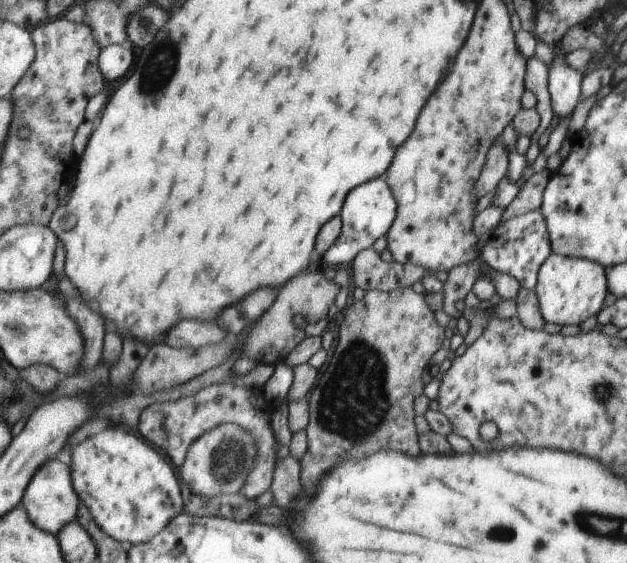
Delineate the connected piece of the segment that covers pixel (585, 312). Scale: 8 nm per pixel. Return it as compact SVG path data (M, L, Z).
M552 253L542 263L537 275L535 292L543 318L558 325L581 325L592 315L598 315L608 295L606 270L603 265L582 257L564 257Z

